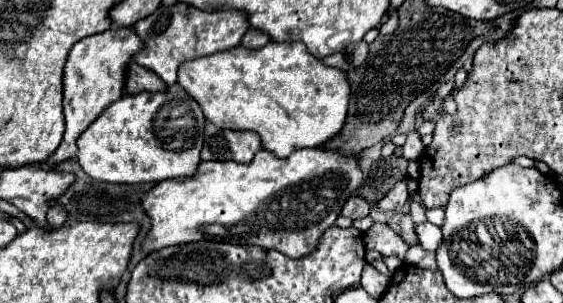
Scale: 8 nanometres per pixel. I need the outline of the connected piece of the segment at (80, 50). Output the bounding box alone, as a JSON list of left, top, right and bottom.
[46,27,144,165]

